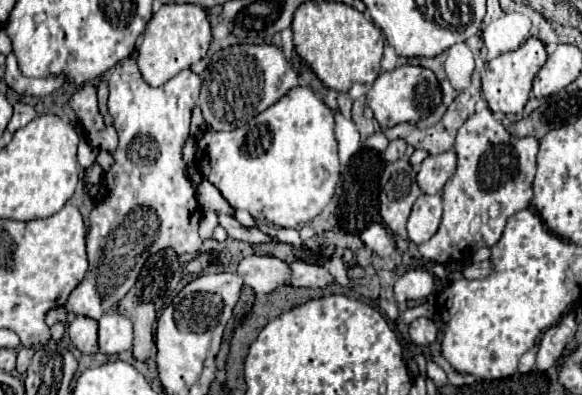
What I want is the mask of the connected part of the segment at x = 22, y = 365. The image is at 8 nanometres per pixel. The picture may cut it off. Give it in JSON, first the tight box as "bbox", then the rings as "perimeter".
{"bbox":[16,347,34,375],"perimeter":[[[20,347],[20,349],[18,349],[18,367],[16,367],[16,371],[18,371],[20,375],[26,373],[32,357],[34,357],[34,347]]]}

